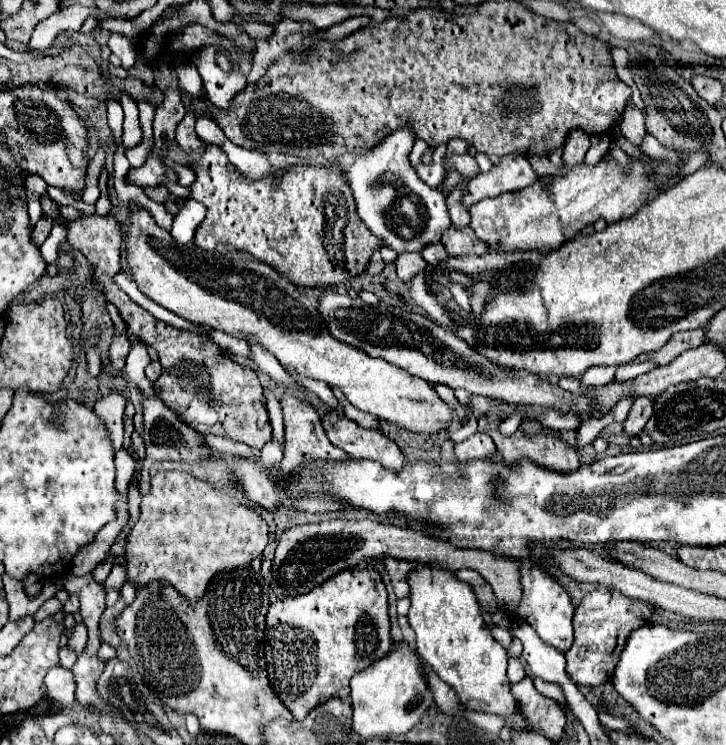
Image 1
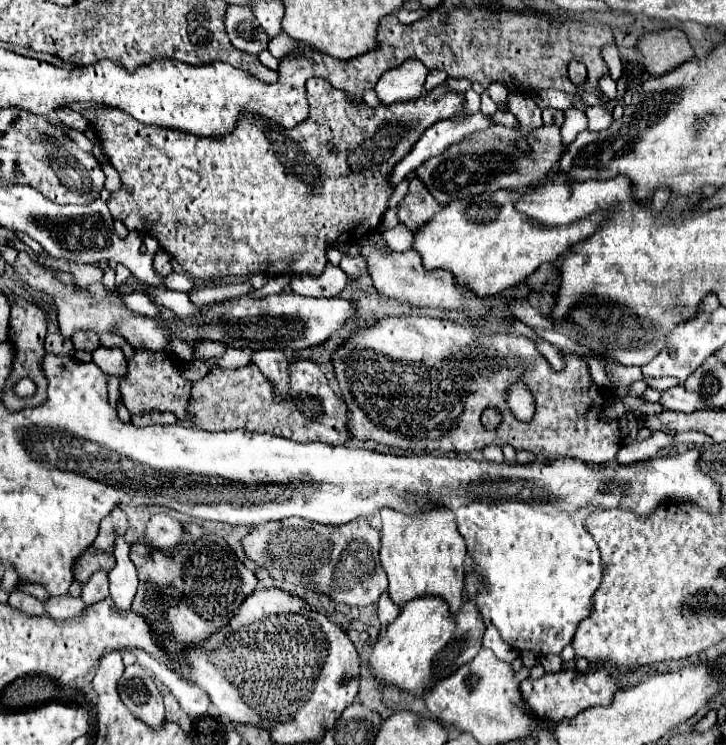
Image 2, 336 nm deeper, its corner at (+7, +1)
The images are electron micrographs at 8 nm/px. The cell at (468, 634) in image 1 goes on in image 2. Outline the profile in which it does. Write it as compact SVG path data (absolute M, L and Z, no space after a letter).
M381 511L381 565L389 577L389 597L403 607L405 603L433 595L449 605L457 615L463 605L463 577L465 577L465 539L461 539L451 511L429 511L427 515L399 515L397 511Z

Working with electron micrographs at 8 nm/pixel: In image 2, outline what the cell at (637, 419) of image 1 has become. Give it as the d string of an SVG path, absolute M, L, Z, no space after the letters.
M677 385L677 387L671 387L671 389L663 391L661 399L659 399L659 405L663 409L685 411L685 413L697 411L697 409L705 409L705 403L701 403L701 397L685 391L683 385Z

